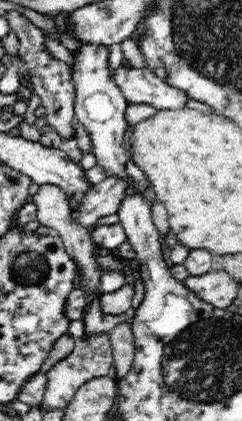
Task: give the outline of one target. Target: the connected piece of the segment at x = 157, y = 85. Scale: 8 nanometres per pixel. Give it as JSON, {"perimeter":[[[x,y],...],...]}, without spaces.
{"perimeter":[[[126,62],[112,70],[110,80],[120,88],[128,105],[147,103],[156,109],[182,109],[188,96],[168,85],[148,68],[138,68]]]}

